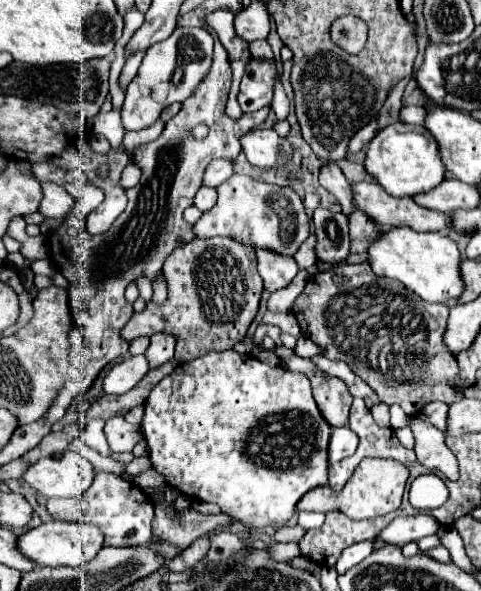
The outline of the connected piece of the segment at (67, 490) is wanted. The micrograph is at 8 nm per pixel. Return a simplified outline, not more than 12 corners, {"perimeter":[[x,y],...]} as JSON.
{"perimeter":[[67,450],[23,478],[47,498],[89,490],[93,464]]}

